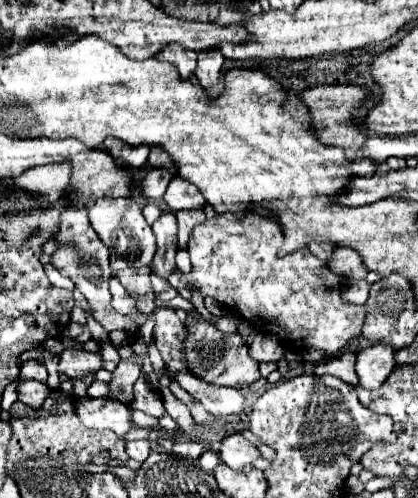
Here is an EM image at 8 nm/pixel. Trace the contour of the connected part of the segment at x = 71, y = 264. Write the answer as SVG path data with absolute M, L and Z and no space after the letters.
M66 210L60 216L58 236L54 242L58 244L58 250L52 254L50 264L54 268L58 268L62 276L70 278L76 284L76 288L86 296L88 304L94 308L94 314L92 314L94 320L98 320L108 332L134 328L134 322L130 318L118 314L110 306L108 282L112 278L112 268L108 262L108 248L104 246L104 242L100 242L100 238L96 238L96 232L92 230L92 226L88 222L88 210Z

